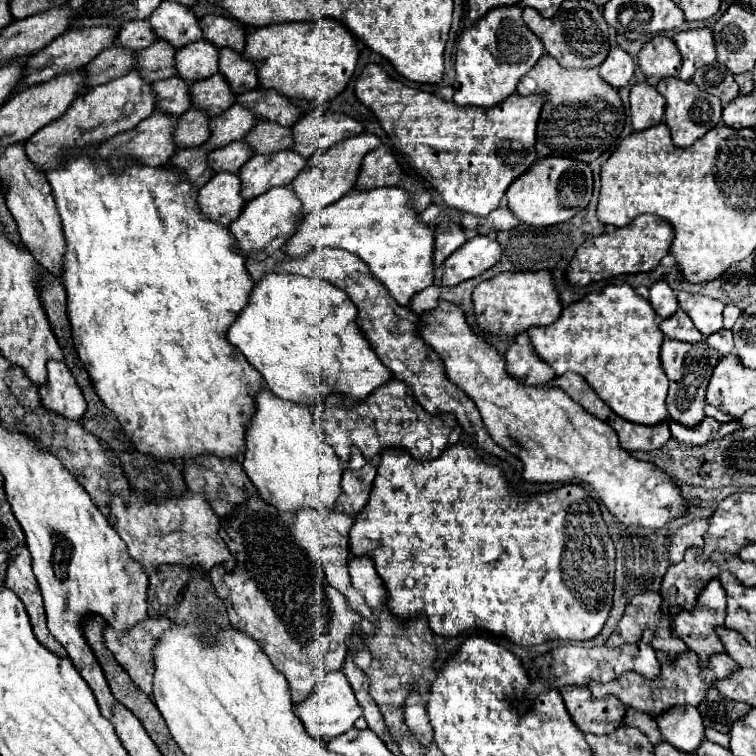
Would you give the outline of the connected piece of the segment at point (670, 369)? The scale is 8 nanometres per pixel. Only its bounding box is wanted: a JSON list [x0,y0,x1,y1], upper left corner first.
[660,339,718,429]

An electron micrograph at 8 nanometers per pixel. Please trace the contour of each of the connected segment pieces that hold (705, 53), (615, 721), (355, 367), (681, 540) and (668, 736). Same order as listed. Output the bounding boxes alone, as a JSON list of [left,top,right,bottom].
[[672,27,716,81],[560,685,626,735],[226,273,392,407],[670,517,708,563],[656,705,704,753]]

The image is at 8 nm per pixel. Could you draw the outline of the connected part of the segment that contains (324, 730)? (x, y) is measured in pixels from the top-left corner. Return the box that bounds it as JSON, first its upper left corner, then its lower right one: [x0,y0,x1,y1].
[294,671,362,743]

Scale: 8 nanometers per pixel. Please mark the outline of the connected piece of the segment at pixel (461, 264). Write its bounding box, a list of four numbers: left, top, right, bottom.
[444,237,502,287]

